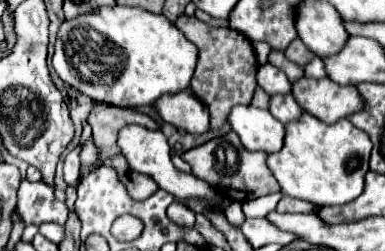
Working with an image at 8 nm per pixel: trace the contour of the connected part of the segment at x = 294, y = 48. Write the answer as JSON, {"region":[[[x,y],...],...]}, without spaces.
{"region":[[[294,39],[294,43],[290,43],[290,47],[286,47],[286,57],[298,65],[304,65],[304,61],[310,61],[314,57],[314,53],[304,47],[304,43],[300,39]]]}

